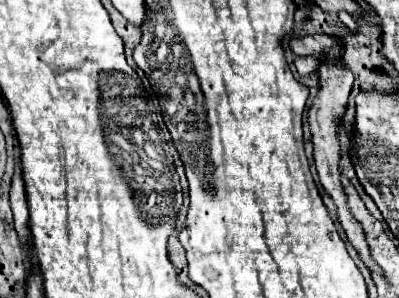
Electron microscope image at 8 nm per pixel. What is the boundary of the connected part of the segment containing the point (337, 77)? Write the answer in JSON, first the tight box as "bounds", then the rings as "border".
{"bounds":[309,57,381,273],"border":[[[323,57],[323,61],[327,61],[333,67],[321,67],[321,71],[319,71],[319,87],[321,89],[319,89],[319,95],[317,95],[311,111],[309,111],[309,123],[311,123],[311,133],[313,133],[313,145],[315,145],[317,173],[319,173],[319,179],[321,179],[321,185],[323,185],[325,193],[333,199],[333,203],[337,207],[337,219],[339,219],[341,227],[345,229],[349,243],[355,247],[355,251],[359,253],[359,257],[363,259],[367,269],[371,269],[375,273],[381,273],[381,269],[377,269],[377,265],[373,265],[373,257],[369,253],[369,245],[365,243],[365,231],[361,229],[361,223],[355,221],[355,217],[353,217],[353,213],[351,213],[351,209],[347,205],[345,193],[341,189],[341,171],[339,171],[341,145],[339,145],[339,133],[343,129],[341,117],[343,117],[345,107],[347,107],[347,97],[349,97],[349,91],[351,91],[351,85],[353,85],[353,75],[349,71],[345,71],[343,67],[335,67],[333,57]]]}

